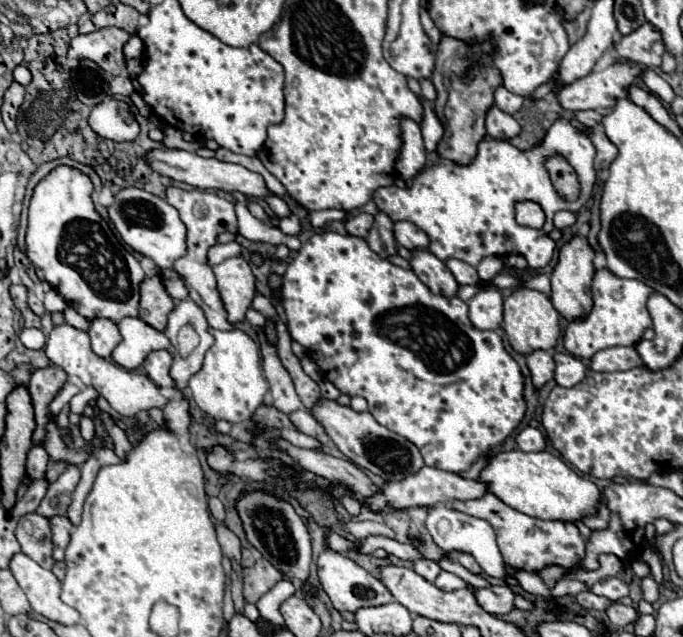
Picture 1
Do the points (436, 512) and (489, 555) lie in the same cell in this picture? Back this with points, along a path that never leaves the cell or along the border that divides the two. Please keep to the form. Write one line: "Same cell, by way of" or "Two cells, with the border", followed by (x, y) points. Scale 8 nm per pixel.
Same cell, by way of (450, 516), (455, 526), (464, 534)

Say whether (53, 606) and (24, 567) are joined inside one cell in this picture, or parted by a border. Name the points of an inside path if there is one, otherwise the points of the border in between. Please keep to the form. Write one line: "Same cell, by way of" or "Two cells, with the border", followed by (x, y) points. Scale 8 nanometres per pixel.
Same cell, by way of (39, 586)

